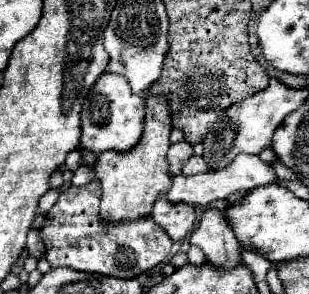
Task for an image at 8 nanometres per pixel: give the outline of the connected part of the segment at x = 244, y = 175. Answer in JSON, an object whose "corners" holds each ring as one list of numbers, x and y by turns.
{"corners":[[237,155,227,167,217,169,217,171,209,171,209,173,199,173,193,177,185,177,185,175,175,175,173,177,173,187,169,189,169,201,177,203,191,203,191,205,207,205,211,201,217,199,229,199,229,195,237,193,237,191,253,191,255,187,265,187,275,183,277,175,273,169,273,163,265,163,255,155]]}

